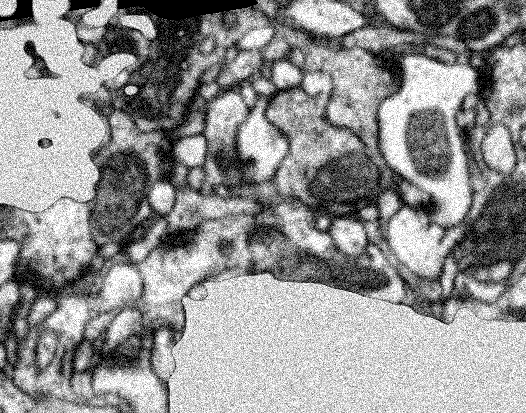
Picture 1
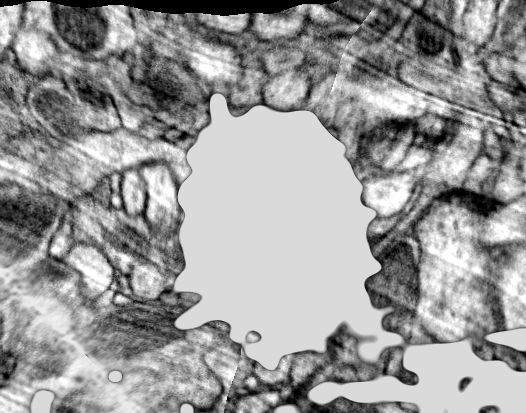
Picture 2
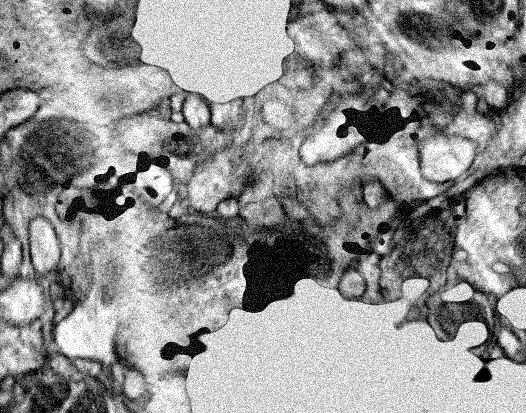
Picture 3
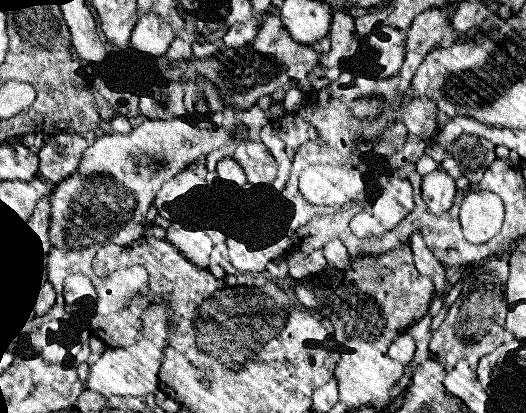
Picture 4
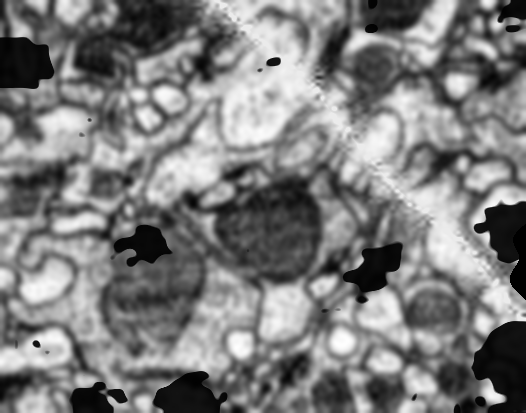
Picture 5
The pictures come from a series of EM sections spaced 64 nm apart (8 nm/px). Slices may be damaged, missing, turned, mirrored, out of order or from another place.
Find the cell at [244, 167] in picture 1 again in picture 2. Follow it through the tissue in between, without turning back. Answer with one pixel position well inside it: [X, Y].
[225, 363]

